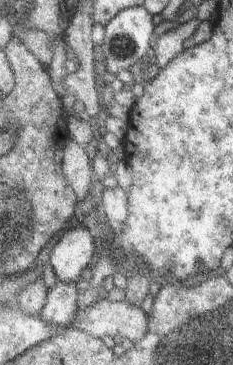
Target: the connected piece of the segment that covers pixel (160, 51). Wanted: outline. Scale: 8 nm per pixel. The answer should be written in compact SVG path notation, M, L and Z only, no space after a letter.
M193 19L185 25L181 25L175 33L169 33L165 37L156 37L159 40L159 45L153 46L151 60L156 62L159 68L169 65L170 61L185 51L183 43L185 43L185 39L193 37L199 23L199 20Z

